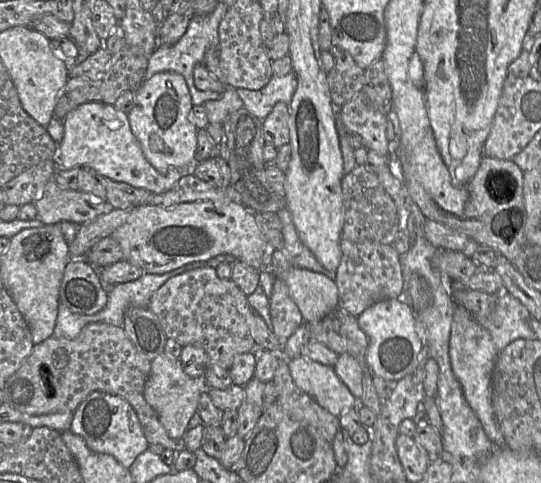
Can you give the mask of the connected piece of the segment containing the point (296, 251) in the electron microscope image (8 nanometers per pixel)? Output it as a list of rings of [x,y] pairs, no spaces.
[[[283,208],[276,214],[282,223],[284,246],[281,250],[284,251],[289,263],[297,268],[322,273],[330,279],[335,280],[336,272],[327,271],[300,240],[289,210],[287,208]]]

